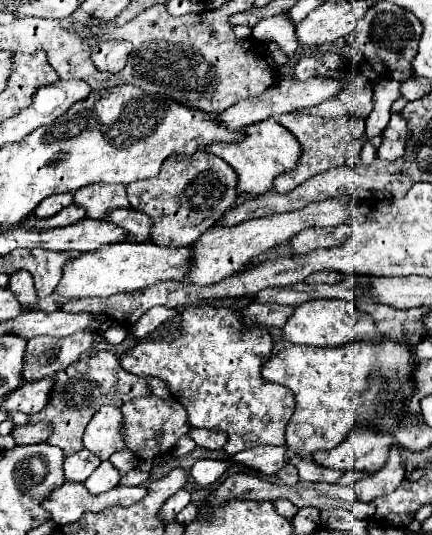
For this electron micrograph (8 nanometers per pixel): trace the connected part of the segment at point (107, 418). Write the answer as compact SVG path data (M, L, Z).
M101 407L89 421L83 443L85 449L103 461L109 459L117 449L125 449L121 437L121 411L117 407Z

